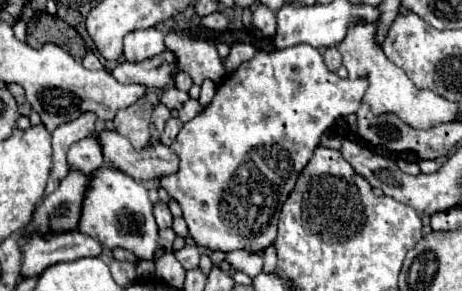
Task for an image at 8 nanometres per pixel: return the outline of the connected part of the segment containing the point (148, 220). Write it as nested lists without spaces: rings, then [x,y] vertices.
[[[111,167],[95,169],[87,187],[89,189],[83,199],[79,231],[89,233],[103,247],[123,247],[135,253],[139,259],[153,259],[157,249],[157,223],[153,219],[153,203],[147,197],[147,187]]]

